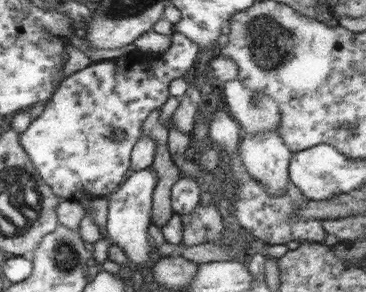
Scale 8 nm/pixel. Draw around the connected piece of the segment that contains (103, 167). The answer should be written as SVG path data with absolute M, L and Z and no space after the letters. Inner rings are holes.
M172 33L171 43L162 54L147 55L137 50L125 55L103 59L96 63L70 74L60 81L59 89L52 94L52 100L44 104L44 110L38 118L30 121L30 125L19 134L19 143L31 159L31 164L38 171L40 178L56 197L62 200L72 200L81 196L104 196L108 192L116 190L124 180L128 172L128 156L130 148L133 148L140 126L144 118L165 103L169 98L168 86L170 82L182 76L197 61L199 55L198 45L194 44L183 34ZM114 131L122 131L124 140L116 142L112 138Z

